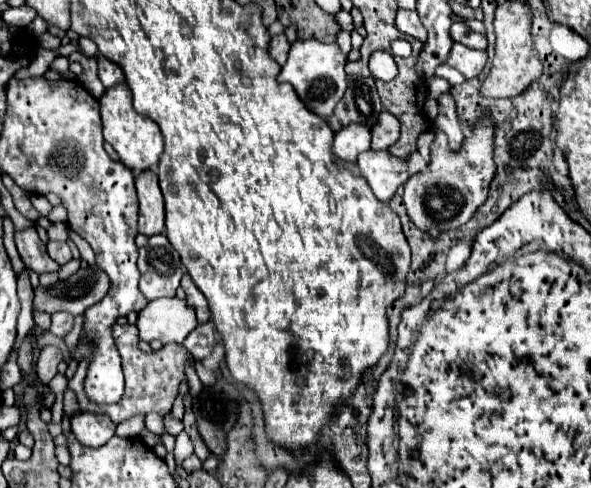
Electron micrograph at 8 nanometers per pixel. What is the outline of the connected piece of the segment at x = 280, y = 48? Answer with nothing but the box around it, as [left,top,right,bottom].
[270,34,290,66]

